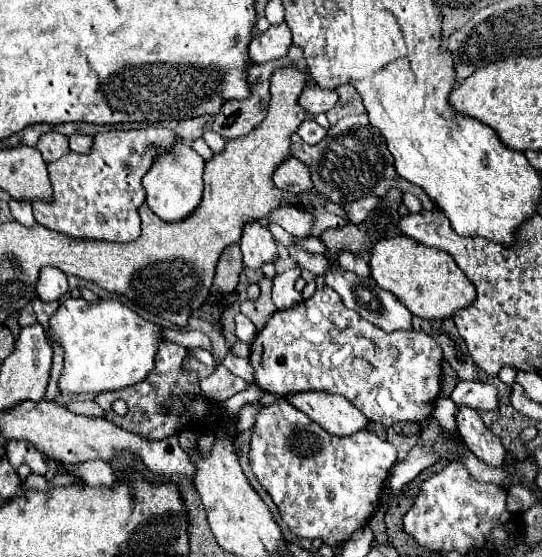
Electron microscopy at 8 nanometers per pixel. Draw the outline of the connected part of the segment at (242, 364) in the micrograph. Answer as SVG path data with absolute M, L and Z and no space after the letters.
M227 355L221 359L221 365L225 365L229 371L233 371L236 376L241 377L247 383L255 382L253 368L249 367L249 359Z

